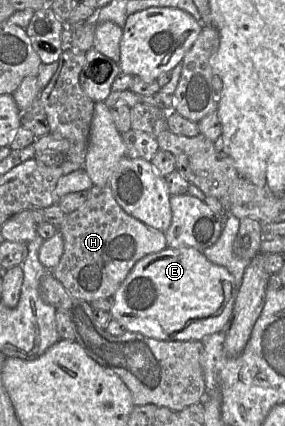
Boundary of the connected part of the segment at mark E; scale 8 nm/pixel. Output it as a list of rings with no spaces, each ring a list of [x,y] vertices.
[[[192,247],[169,248],[137,261],[114,294],[110,310],[126,331],[157,340],[202,340],[226,330],[231,318],[237,286],[223,266],[210,262]]]

